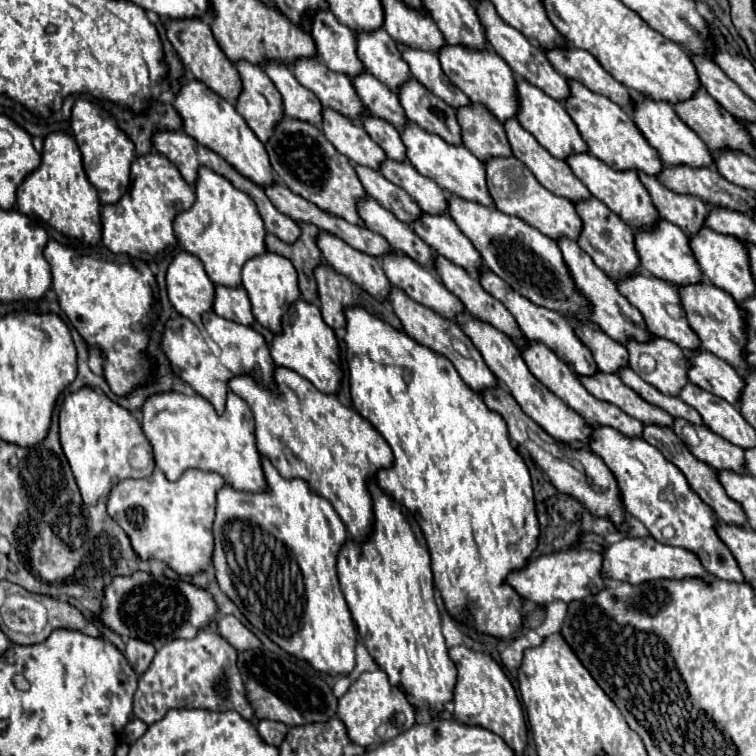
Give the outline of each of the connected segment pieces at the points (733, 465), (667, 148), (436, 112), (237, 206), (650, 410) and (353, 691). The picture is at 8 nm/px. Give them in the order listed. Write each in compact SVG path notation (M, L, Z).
M696 426L696 432L700 436L700 444L690 450L698 460L706 462L708 466L712 466L718 472L722 472L722 470L730 470L730 472L738 472L738 474L746 472L742 448L730 444L728 440L720 438L718 434L712 434L712 430L708 430L706 426Z
M634 98L634 122L644 134L644 138L654 146L666 166L680 166L686 164L690 168L714 168L714 156L700 140L700 136L690 130L674 112L672 104L668 102L654 102L650 98Z
M410 80L400 90L400 102L406 110L408 120L416 122L420 128L444 138L448 144L462 144L462 130L456 120L456 110L444 100L436 98L418 80Z
M206 166L200 168L200 178L196 182L196 202L190 210L176 216L174 232L178 244L188 254L202 260L210 280L216 286L238 288L242 282L242 266L250 258L266 252L266 228L252 198L248 198L242 190L236 190L226 178L220 178L220 174L208 170Z
M600 372L600 374L594 374L592 378L580 378L580 382L592 396L618 406L622 412L640 420L642 424L658 424L668 428L672 428L674 424L674 418L668 412L648 404L632 388L628 388L616 374Z
M384 670L364 672L350 686L350 690L338 700L338 718L344 722L348 738L362 748L384 744L416 724L416 712L406 700L406 694L390 686Z

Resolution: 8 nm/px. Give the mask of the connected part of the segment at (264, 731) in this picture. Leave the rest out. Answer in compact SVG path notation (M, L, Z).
M260 720L260 722L258 722L258 732L260 732L260 736L262 736L268 744L280 746L280 742L284 740L288 728L286 728L286 724L276 722L276 720Z

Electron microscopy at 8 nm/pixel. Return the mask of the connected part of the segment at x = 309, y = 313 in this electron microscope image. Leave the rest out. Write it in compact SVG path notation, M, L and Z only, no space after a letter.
M298 300L294 304L294 312L288 318L288 324L280 334L274 336L270 346L270 354L276 366L294 370L302 378L310 380L324 394L338 394L342 382L342 364L340 364L340 346L334 330L322 320L318 306Z

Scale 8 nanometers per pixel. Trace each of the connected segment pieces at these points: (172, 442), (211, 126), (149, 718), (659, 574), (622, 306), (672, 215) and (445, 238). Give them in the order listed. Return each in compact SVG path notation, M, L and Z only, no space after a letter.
M166 392L150 396L142 408L142 430L154 448L156 466L168 480L180 478L188 468L216 472L226 478L234 490L266 492L268 484L262 470L262 458L254 438L254 418L248 404L228 394L224 414L216 414L214 406L202 396Z
M182 78L182 90L176 96L174 108L184 120L184 132L192 136L202 146L214 150L218 156L222 156L230 166L234 166L242 176L258 184L260 188L266 188L274 184L274 170L268 160L268 152L264 144L256 138L256 134L248 128L244 118L236 112L234 104L220 98L216 92L212 92L208 86L204 86L198 80Z
M200 630L192 640L176 638L166 642L156 652L150 668L138 678L134 716L150 726L172 708L204 708L214 712L236 710L242 718L252 720L252 706L248 706L236 658L238 652L216 632Z
M624 536L620 542L608 544L604 550L602 576L612 578L612 580L624 580L630 584L640 584L640 582L650 582L650 580L660 580L660 578L668 578L668 580L700 578L704 582L712 580L710 572L706 572L706 568L700 564L700 560L694 552L662 544L662 542L654 540L652 536L648 536L648 538Z
M560 238L558 240L558 246L560 246L562 256L564 256L564 262L566 262L566 266L568 266L570 274L572 274L572 280L576 282L576 288L580 292L584 292L586 298L592 302L594 308L592 308L590 318L592 318L594 324L598 324L598 328L602 332L606 332L612 340L616 340L616 342L620 342L624 346L630 340L636 340L636 342L650 342L650 340L654 340L654 334L648 330L642 314L618 292L616 282L612 278L608 278L608 274L604 274L592 262L592 258L588 258L588 254L584 254L584 250L576 242L572 242L568 238Z
M638 172L638 176L640 182L646 186L646 190L650 192L652 202L664 220L680 226L690 236L698 234L706 226L708 206L700 198L676 194L644 172Z
M424 214L412 230L428 244L432 250L452 264L464 268L470 276L478 278L484 270L480 252L474 248L474 244L460 232L456 222L450 216L430 216Z

